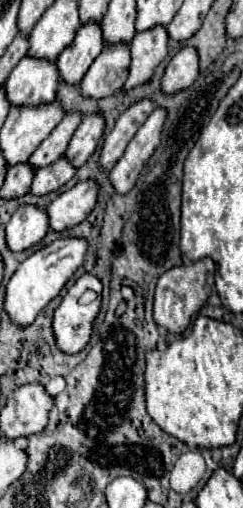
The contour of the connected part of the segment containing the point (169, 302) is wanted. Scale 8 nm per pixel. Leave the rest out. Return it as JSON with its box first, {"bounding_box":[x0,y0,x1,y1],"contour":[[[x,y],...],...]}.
{"bounding_box":[153,257,215,333],"contour":[[[209,257],[193,261],[191,265],[179,265],[179,267],[171,267],[169,271],[165,271],[157,279],[157,289],[155,289],[153,317],[155,317],[157,325],[165,327],[169,333],[183,333],[187,329],[187,325],[191,323],[191,317],[209,299],[209,293],[215,285],[213,275],[215,275],[215,263]]]}

